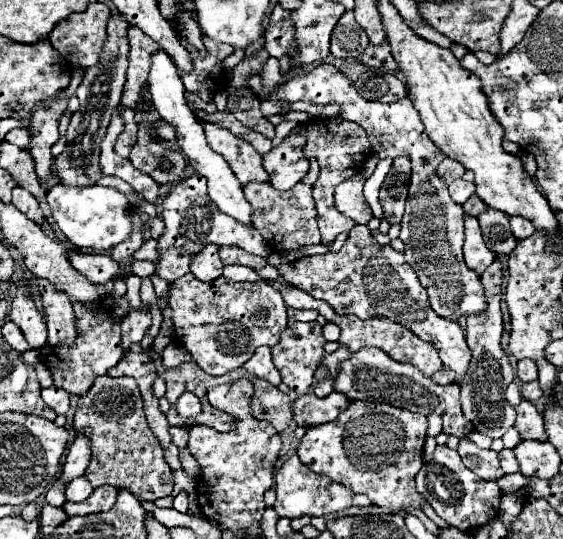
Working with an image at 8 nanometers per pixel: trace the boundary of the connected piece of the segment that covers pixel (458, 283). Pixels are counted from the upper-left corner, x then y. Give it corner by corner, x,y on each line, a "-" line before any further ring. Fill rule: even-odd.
320,63
308,73
294,75
280,83
274,89
276,97
282,103
308,101
314,105
340,105
340,117
346,121
354,121
366,129
368,139
372,143
372,153
376,157
400,157
408,155
412,161
412,179
408,185
406,211
402,217
402,233
400,239
406,245
404,257
406,263
416,271
420,283
428,291
428,299
432,309
446,317
458,321
460,317
468,317
472,313
482,313
486,309
486,295
480,275
464,263
462,243
464,243
464,211
462,205
454,203
448,195
448,185
440,181
436,175
438,163
446,157
426,135
424,125
420,121
418,111
412,101
406,97
396,103
378,103
366,101
358,95
354,83
338,71
338,67
330,63

